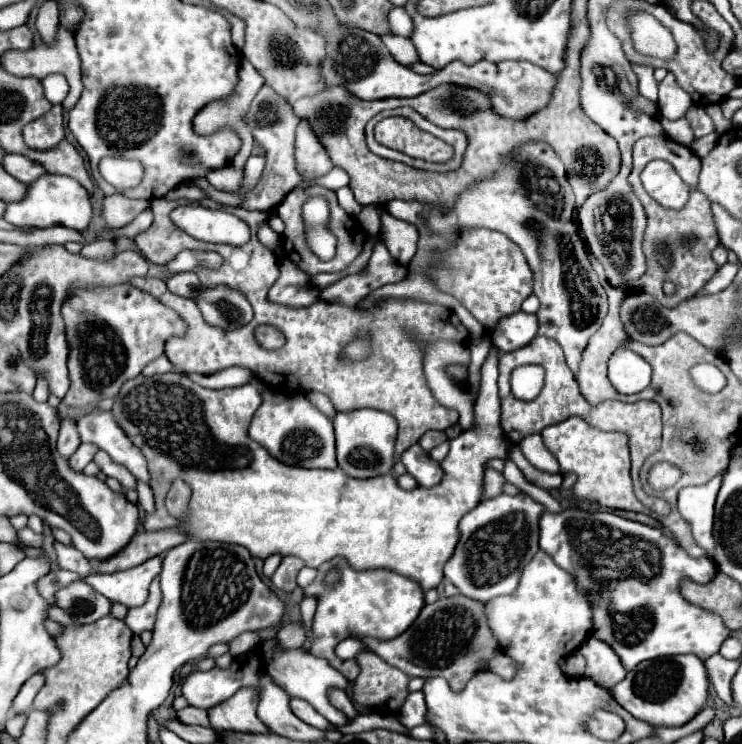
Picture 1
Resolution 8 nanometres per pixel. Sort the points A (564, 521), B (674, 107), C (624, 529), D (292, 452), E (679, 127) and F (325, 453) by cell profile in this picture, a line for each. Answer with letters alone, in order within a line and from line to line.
A C
B
D F
E

